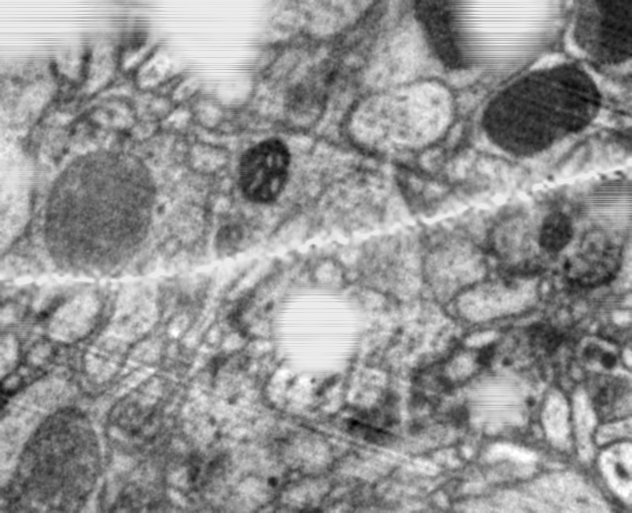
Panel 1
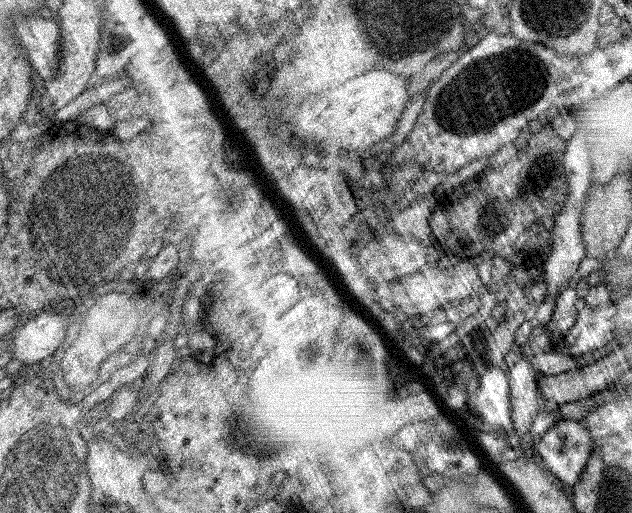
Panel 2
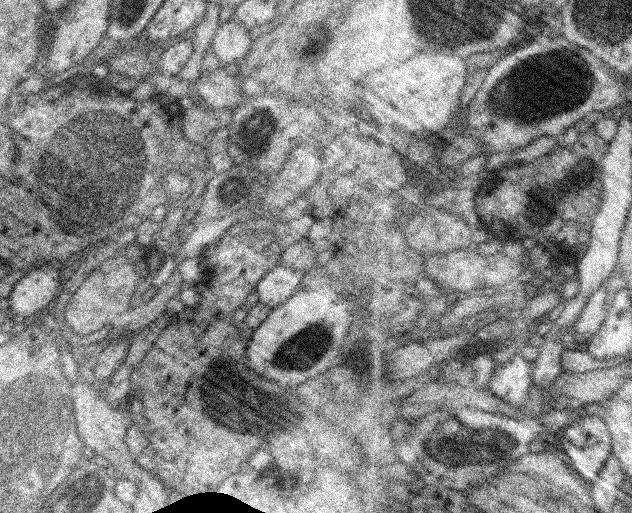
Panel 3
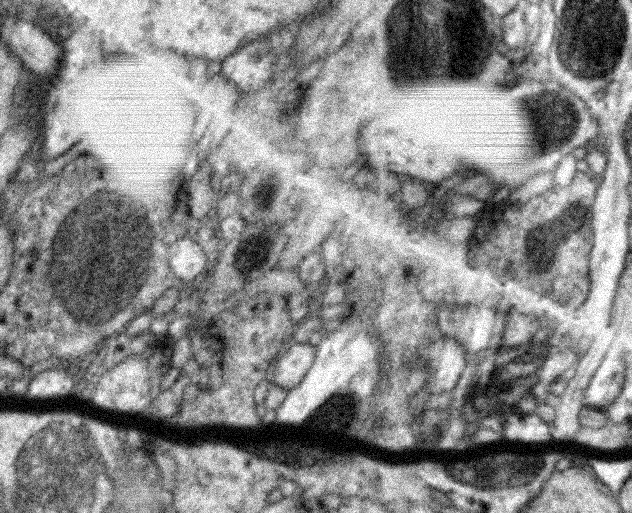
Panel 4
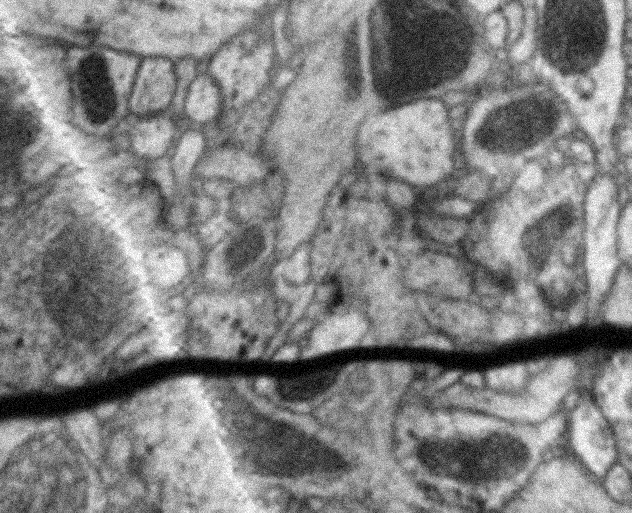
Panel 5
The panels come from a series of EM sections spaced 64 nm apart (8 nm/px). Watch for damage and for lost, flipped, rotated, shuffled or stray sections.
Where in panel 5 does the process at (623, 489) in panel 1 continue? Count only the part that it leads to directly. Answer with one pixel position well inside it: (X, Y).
(592, 435)

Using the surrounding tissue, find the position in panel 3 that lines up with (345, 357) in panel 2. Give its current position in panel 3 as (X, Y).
(344, 352)

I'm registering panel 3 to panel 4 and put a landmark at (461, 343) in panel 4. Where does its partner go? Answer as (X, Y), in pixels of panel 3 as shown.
(445, 281)

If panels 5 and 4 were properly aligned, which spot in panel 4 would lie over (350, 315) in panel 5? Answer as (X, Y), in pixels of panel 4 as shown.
(364, 317)

